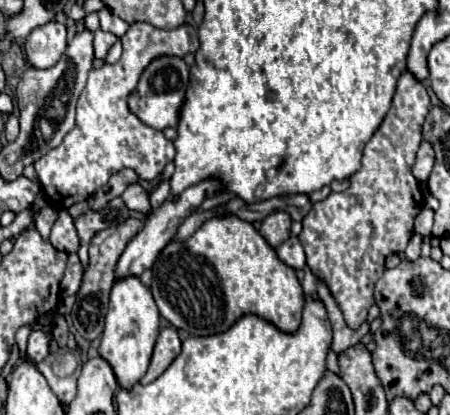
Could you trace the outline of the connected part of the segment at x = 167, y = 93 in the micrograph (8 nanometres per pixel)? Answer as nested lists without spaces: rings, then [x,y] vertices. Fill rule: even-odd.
[[[158,57],[154,59],[146,71],[142,73],[138,87],[128,97],[130,109],[150,127],[154,129],[166,129],[176,127],[180,121],[180,111],[186,101],[186,89],[188,89],[188,67],[180,57]]]

